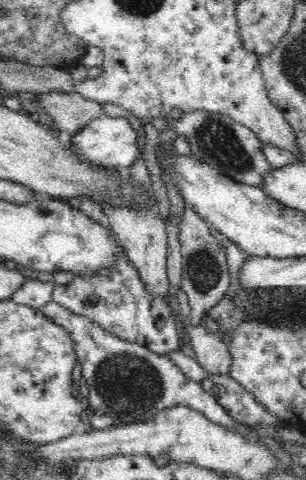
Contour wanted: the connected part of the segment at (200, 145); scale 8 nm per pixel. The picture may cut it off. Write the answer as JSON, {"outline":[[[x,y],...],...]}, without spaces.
{"outline":[[[196,110],[184,113],[180,119],[172,119],[168,115],[166,120],[179,135],[185,136],[194,156],[223,176],[247,186],[261,187],[264,176],[272,170],[262,152],[263,143],[252,129],[224,114]]]}

